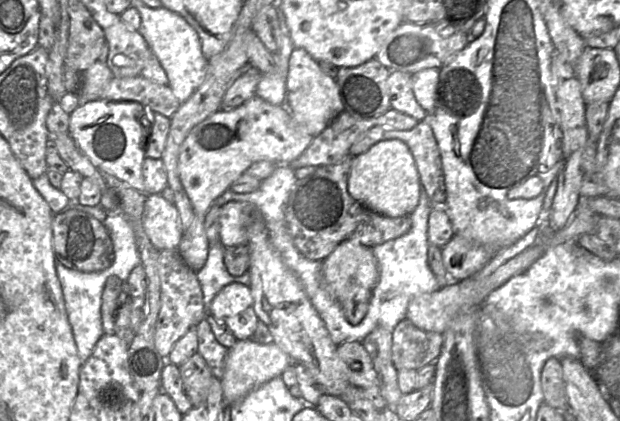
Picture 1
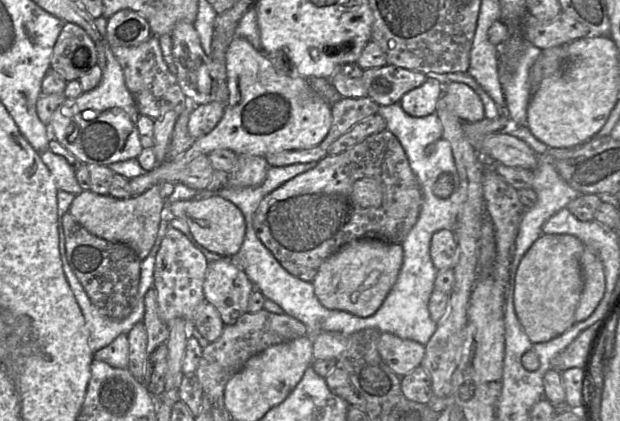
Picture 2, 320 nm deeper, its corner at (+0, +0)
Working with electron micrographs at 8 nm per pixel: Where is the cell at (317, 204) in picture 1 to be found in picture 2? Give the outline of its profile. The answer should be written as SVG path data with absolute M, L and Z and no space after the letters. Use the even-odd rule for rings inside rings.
M386 129L340 154L324 156L313 169L295 176L266 195L254 214L253 227L257 237L285 270L303 281L312 282L321 264L349 242L371 238L402 243L418 220L422 202L421 186L406 152L397 137ZM366 177L377 180L382 187L383 201L378 208L362 208L353 200L353 184Z

